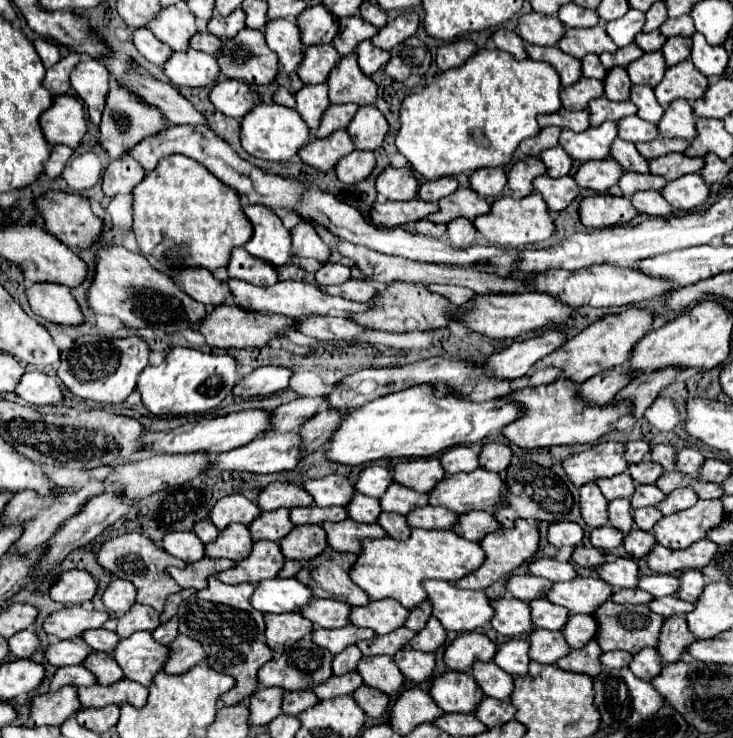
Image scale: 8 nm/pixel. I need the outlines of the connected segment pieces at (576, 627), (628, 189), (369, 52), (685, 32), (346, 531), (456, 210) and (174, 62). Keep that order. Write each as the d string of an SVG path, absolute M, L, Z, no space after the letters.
M571 614L571 620L567 622L563 636L571 648L583 648L587 642L591 642L595 638L597 630L599 630L599 624L597 624L595 616Z
M625 172L619 180L619 188L623 196L631 198L639 190L663 190L667 180L653 174L637 174L637 172Z
M365 40L363 44L359 44L357 56L359 56L359 68L361 68L363 74L367 74L367 76L375 74L375 72L377 72L379 68L383 68L383 66L389 62L389 58L391 58L391 54L389 54L387 50L381 50L381 48L373 46L371 40Z
M681 16L681 18L669 18L667 24L663 24L661 32L669 38L669 36L687 36L691 38L695 34L695 26L693 26L693 20L691 16Z
M351 518L343 522L327 522L323 524L327 532L327 542L333 550L339 552L353 552L359 554L361 540L365 538L385 538L387 532L379 524L359 524Z
M459 188L459 192L453 192L447 196L447 200L439 200L439 212L435 216L429 216L431 222L451 222L455 218L469 218L475 220L475 216L483 216L491 212L491 206L485 198L481 198L471 188Z
M197 50L173 52L171 60L167 60L163 70L173 84L189 86L189 88L215 84L219 78L219 64L215 56L207 56L205 52L197 52Z

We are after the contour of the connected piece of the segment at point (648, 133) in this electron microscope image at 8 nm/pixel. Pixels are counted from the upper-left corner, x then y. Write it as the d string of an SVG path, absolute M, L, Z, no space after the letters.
M627 116L619 120L619 138L627 142L651 142L659 136L657 124L647 124L639 116Z

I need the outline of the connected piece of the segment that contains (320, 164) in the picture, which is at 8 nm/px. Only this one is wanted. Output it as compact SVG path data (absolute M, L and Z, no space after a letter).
M343 130L343 132L335 132L335 136L329 136L327 140L315 140L309 142L307 148L299 150L299 158L317 168L317 170L333 170L337 166L337 162L351 154L355 150L351 136Z

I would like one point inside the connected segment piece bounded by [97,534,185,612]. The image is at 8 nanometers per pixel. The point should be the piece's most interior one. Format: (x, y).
(133, 557)

